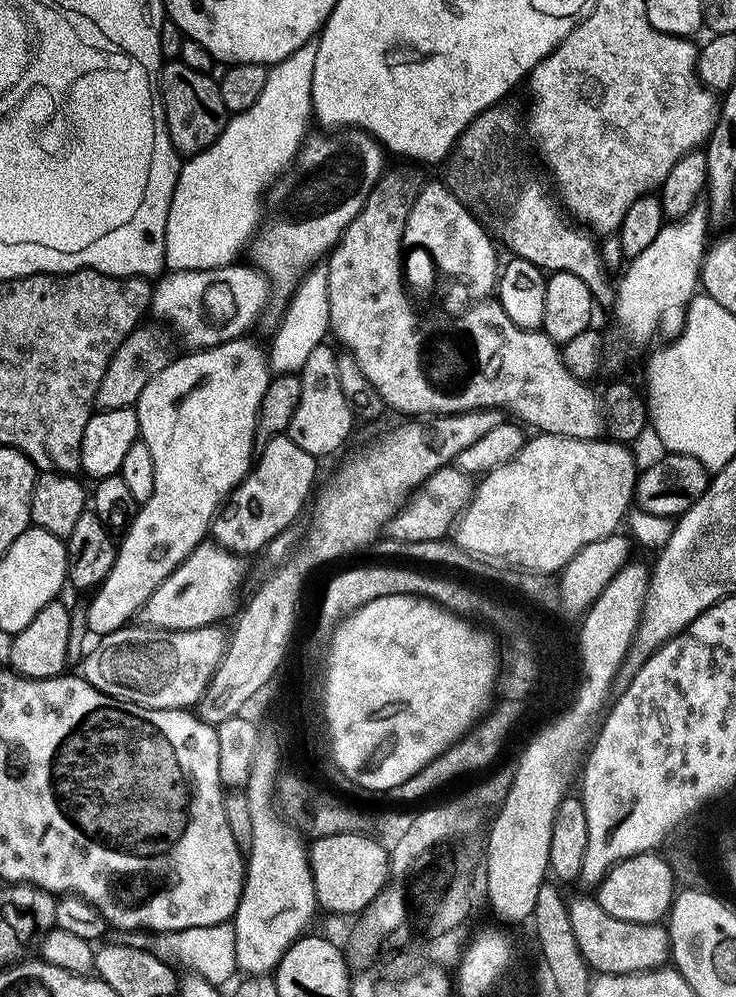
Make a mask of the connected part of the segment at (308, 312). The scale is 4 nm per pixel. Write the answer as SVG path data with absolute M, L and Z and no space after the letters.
M309 267L302 279L297 283L290 299L287 301L284 315L275 329L276 337L272 340L272 348L267 349L268 366L276 374L296 374L300 367L310 358L314 346L325 343L329 335L328 319L330 318L330 298L328 297L328 269Z

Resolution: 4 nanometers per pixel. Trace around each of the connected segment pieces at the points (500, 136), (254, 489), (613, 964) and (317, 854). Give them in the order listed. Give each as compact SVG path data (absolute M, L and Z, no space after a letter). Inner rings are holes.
M508 102L494 104L475 116L456 141L447 161L448 189L469 209L473 210L479 204L488 210L493 208L491 231L498 240L500 235L499 243L504 243L512 251L513 257L530 262L548 274L578 274L578 278L590 286L593 301L597 305L615 305L617 289L613 277L604 273L604 264L596 249L597 237L579 223L570 222L557 197L551 191L544 192L542 181L528 180L525 184L516 184L520 172L512 161L512 155L516 152L516 139L519 136L522 136L522 116Z
M287 434L259 449L248 475L232 489L210 525L210 536L221 548L245 554L267 549L279 532L287 532L300 516L316 484L317 457L306 454Z
M595 895L571 897L568 900L570 930L574 930L574 942L593 973L606 976L625 976L631 972L650 972L665 967L670 960L668 929L663 923L643 924L626 922L606 914Z
M334 834L333 837L313 839L307 851L316 902L321 909L359 914L388 884L390 852L374 838L362 834Z

